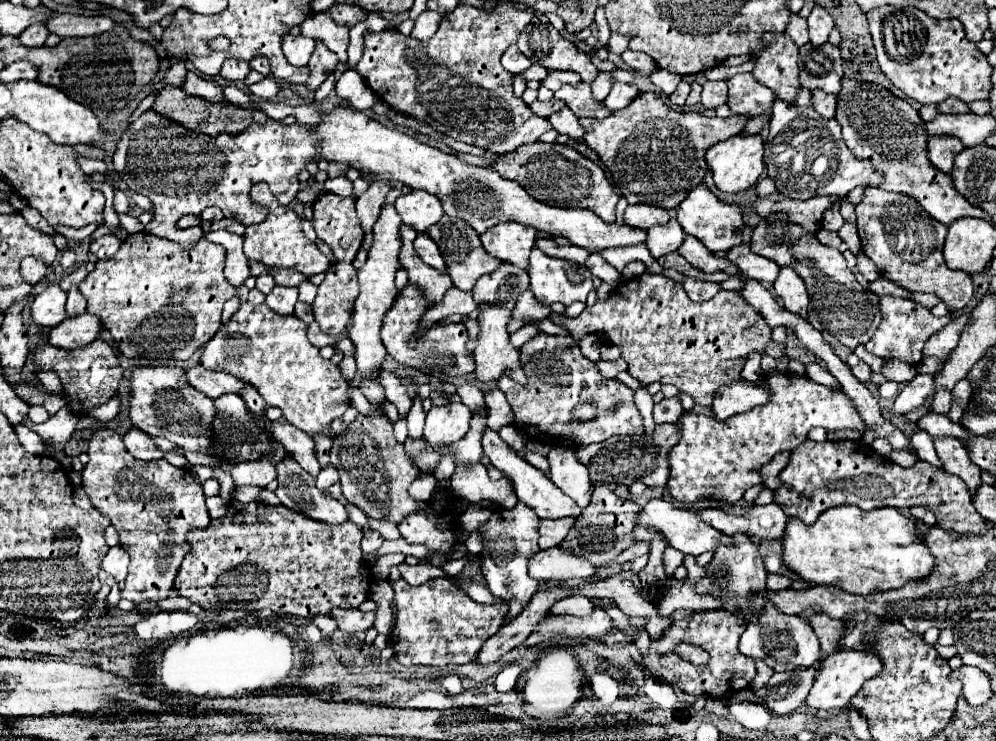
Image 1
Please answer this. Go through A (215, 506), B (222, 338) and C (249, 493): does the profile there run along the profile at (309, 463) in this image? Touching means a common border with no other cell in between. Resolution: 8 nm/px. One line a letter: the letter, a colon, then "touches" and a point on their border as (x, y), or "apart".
A: apart
B: touches (297, 427)
C: apart

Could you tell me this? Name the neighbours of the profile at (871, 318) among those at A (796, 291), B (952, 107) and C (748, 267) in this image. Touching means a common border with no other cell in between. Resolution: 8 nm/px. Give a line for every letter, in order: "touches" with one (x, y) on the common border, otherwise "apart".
A: touches (805, 285)
B: apart
C: touches (763, 256)

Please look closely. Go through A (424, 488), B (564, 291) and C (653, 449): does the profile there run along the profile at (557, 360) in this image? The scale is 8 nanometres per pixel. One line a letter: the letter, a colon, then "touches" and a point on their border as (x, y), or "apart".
A: apart
B: apart
C: touches (610, 437)

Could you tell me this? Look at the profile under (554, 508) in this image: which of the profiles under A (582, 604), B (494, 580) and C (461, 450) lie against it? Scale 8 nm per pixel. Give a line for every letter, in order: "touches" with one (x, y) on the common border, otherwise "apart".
A: apart
B: touches (531, 508)
C: touches (480, 442)

